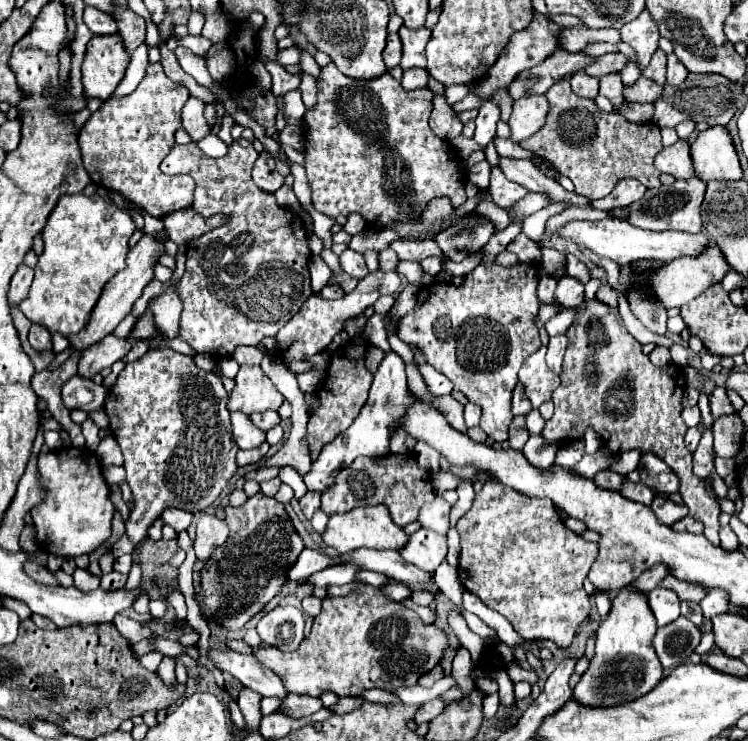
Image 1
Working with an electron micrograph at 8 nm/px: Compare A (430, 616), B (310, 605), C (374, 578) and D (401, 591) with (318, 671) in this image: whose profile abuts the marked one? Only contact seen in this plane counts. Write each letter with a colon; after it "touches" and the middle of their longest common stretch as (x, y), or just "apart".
A: touches (417, 613)
B: touches (320, 609)
C: touches (373, 585)
D: touches (389, 597)

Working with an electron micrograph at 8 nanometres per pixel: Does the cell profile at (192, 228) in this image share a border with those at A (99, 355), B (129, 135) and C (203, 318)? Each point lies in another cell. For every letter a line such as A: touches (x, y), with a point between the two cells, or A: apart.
A: apart
B: touches (176, 211)
C: touches (206, 218)

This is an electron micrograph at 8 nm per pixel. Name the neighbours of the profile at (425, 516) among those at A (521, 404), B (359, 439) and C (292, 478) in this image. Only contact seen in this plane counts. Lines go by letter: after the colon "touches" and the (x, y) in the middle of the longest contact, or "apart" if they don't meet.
A: apart
B: apart
C: apart

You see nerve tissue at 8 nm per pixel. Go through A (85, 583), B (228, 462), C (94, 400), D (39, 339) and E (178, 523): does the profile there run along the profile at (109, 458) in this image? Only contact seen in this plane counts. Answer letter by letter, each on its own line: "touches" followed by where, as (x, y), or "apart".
A: apart
B: touches (119, 447)
C: apart
D: apart
E: apart

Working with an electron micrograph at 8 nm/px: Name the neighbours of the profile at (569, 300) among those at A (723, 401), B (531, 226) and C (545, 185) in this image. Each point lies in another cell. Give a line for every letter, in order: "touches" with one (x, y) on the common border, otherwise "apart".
A: apart
B: apart
C: apart

